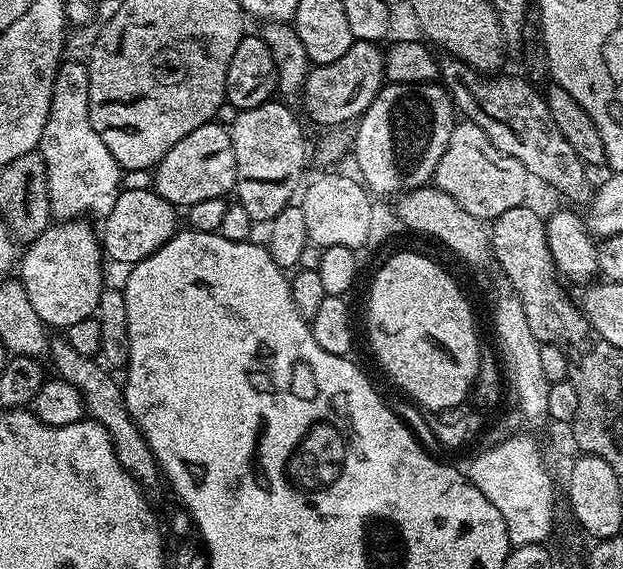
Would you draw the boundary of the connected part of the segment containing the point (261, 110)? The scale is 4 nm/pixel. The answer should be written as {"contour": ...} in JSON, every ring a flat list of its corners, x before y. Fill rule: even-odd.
{"contour":[[277,103,240,109,234,124,228,127,237,167,235,200,255,222,273,220,298,195,303,184,305,132,296,114,287,105]]}

